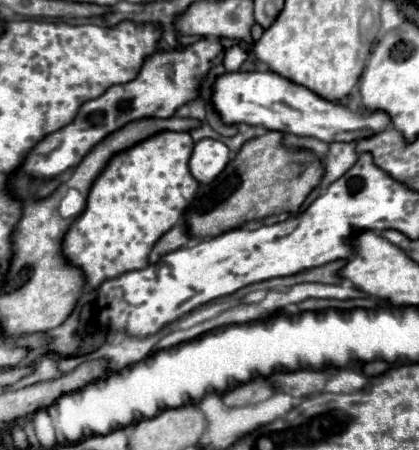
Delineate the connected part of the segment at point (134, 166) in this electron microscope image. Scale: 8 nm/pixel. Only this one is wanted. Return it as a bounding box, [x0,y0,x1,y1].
[62,131,198,293]

